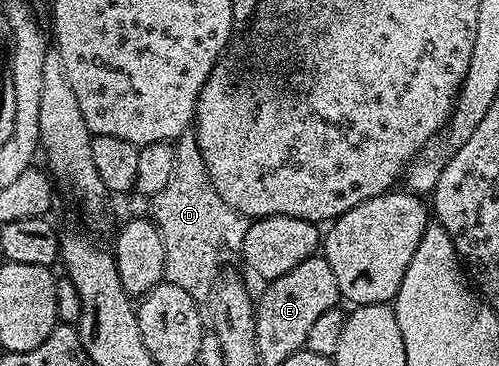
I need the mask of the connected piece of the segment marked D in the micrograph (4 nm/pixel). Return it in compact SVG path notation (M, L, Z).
M196 129L184 130L176 138L175 145L175 172L171 176L171 184L148 199L147 214L159 228L159 236L163 236L164 281L179 284L179 288L183 288L183 292L192 298L204 300L214 293L222 277L221 265L229 250L240 251L250 219L230 208L215 192L205 167L203 152L197 143Z

